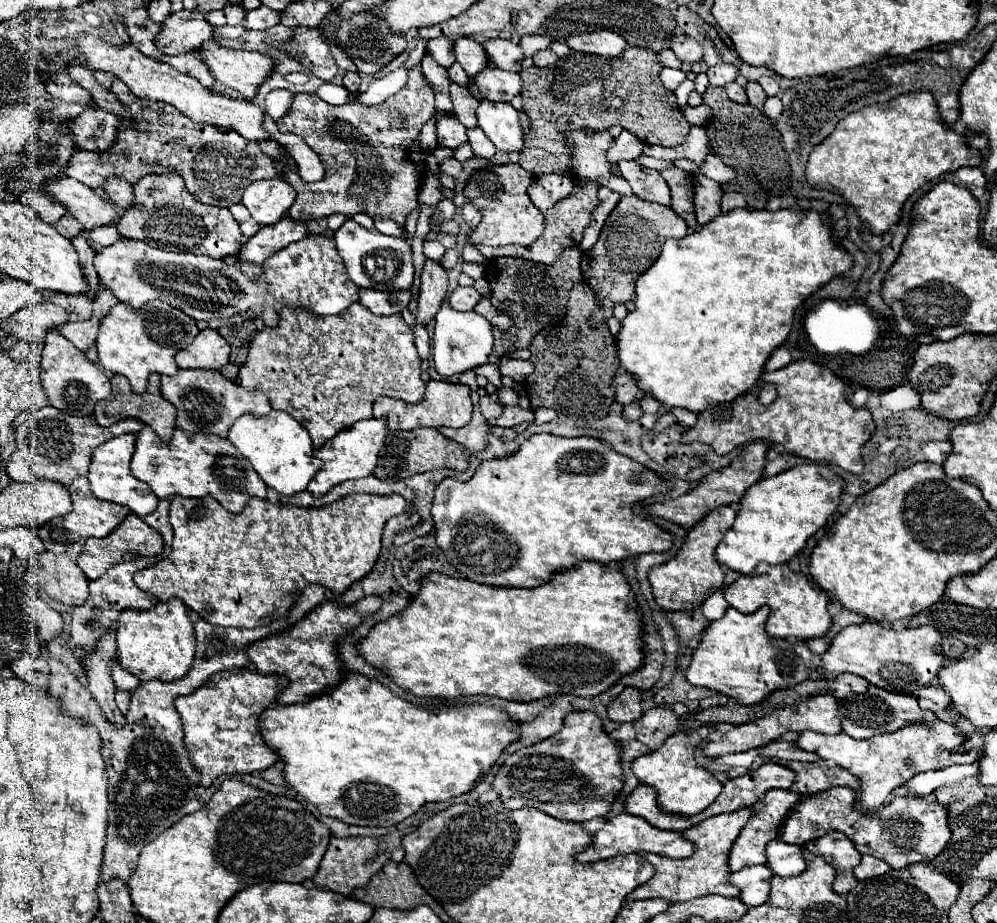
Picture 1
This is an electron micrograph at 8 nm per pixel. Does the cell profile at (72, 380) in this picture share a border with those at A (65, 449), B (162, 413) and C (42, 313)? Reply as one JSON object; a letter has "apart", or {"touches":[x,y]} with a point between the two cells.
{"A":{"touches":[69,412]},"B":{"touches":[103,398]},"C":{"touches":[43,344]}}

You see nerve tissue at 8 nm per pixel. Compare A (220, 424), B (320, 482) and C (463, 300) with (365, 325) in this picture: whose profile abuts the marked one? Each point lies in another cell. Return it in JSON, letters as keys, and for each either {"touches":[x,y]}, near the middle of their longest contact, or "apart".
{"A":{"touches":[258,390]},"B":{"touches":[344,429]},"C":"apart"}

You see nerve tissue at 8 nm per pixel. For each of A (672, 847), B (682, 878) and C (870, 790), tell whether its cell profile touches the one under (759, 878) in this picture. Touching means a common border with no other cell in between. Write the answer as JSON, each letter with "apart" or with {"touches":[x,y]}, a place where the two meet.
{"A":"apart","B":{"touches":[733,884]},"C":"apart"}

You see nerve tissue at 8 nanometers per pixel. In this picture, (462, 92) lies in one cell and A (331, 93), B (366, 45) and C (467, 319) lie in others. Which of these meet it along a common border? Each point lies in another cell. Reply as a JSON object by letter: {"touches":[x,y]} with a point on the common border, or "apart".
{"A":"apart","B":"apart","C":"apart"}

